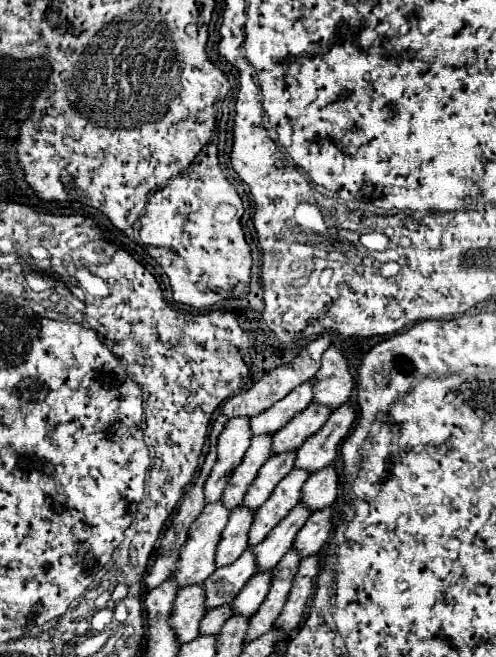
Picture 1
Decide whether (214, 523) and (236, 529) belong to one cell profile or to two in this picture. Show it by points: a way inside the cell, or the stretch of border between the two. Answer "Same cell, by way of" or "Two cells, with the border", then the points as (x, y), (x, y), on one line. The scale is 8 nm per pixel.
Two cells, with the border (217, 568), (215, 566), (216, 547), (219, 545), (220, 535), (222, 534), (224, 527), (228, 524), (229, 514), (231, 513), (231, 510)

